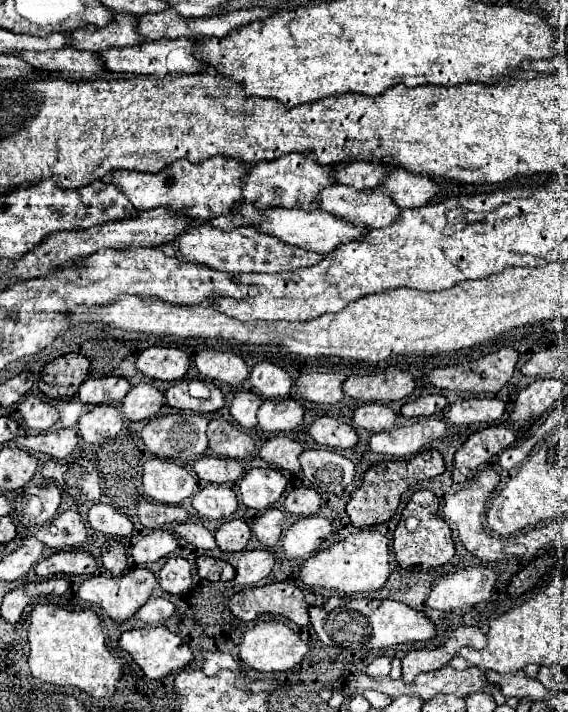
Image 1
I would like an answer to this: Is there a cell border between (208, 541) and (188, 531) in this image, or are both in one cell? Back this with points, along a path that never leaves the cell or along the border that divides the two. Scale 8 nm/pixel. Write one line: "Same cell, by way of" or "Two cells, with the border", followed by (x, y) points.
Same cell, by way of (191, 531)

